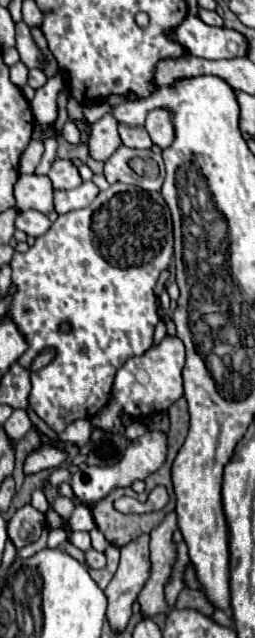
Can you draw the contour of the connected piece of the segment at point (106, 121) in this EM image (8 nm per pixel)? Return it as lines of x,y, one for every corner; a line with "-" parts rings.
104,114
98,122
92,124
92,136
88,142
90,156
94,160
108,160
112,152
122,144
118,136
118,122
112,114

